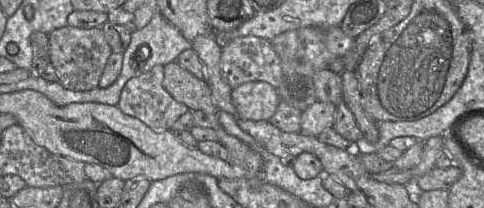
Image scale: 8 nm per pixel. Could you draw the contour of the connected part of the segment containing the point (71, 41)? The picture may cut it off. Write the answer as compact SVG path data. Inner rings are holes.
M70 25L49 34L50 63L55 67L60 84L72 91L89 91L99 87L99 80L112 53L101 27L90 29Z

